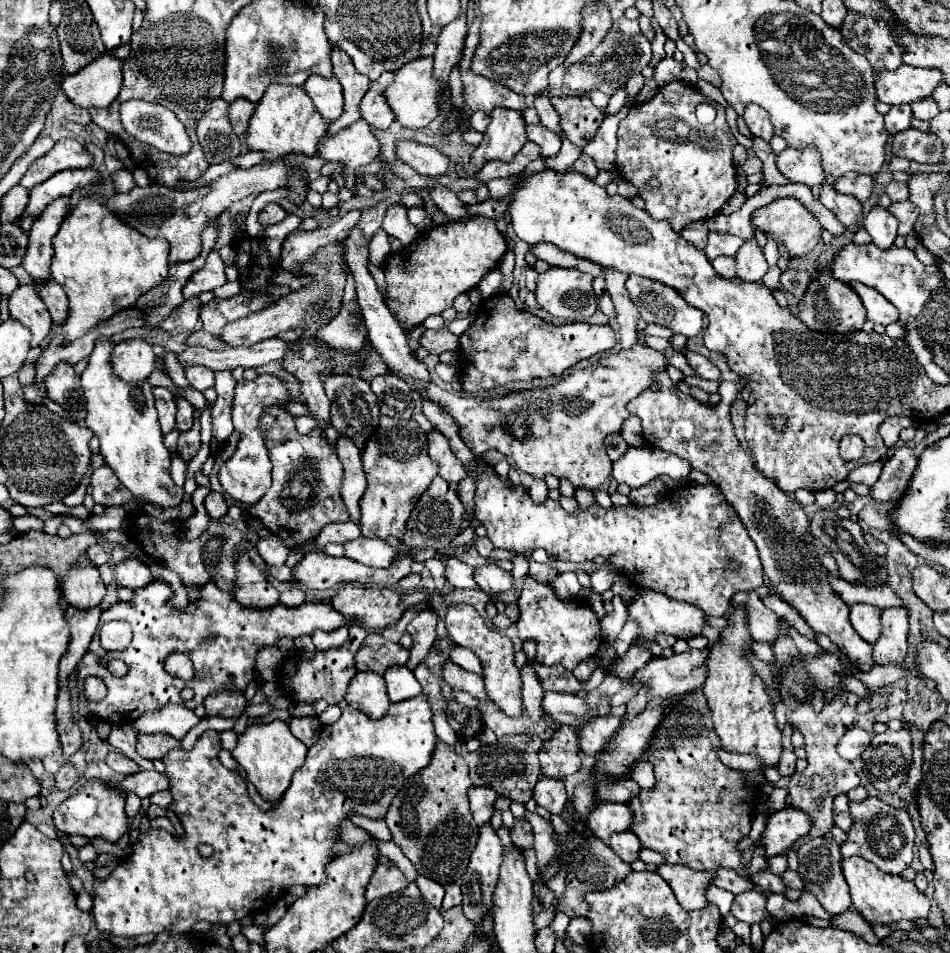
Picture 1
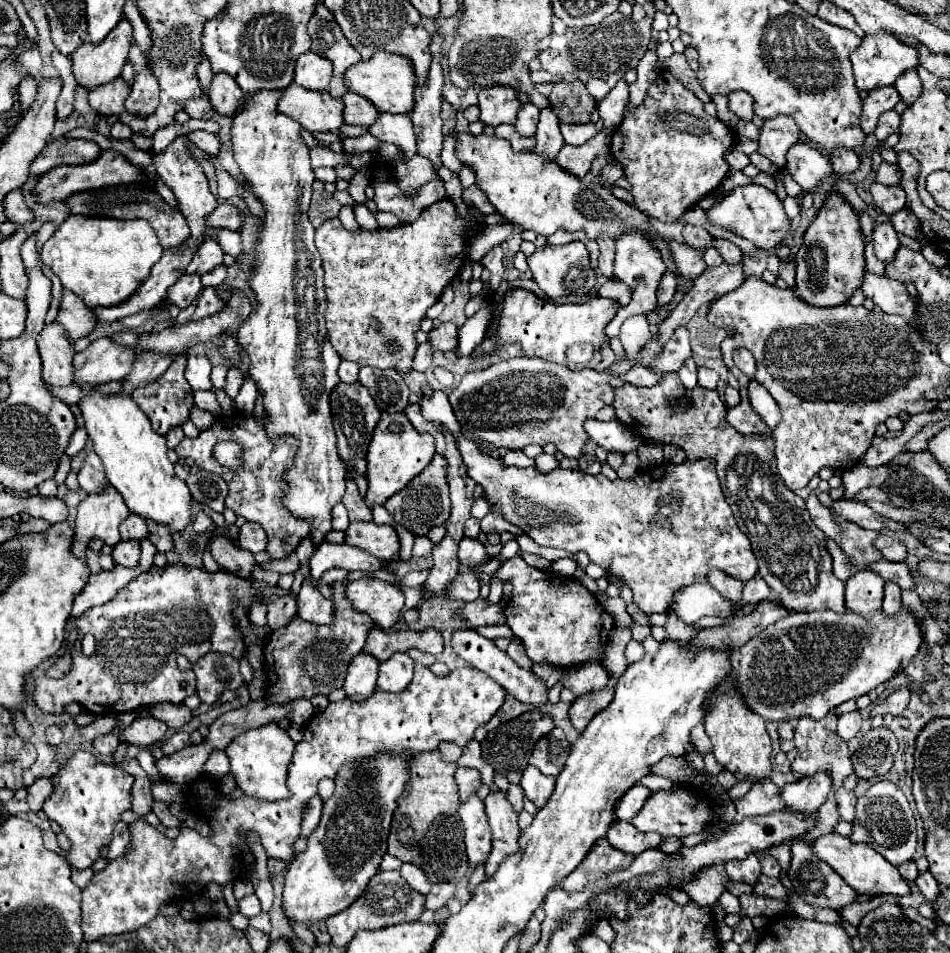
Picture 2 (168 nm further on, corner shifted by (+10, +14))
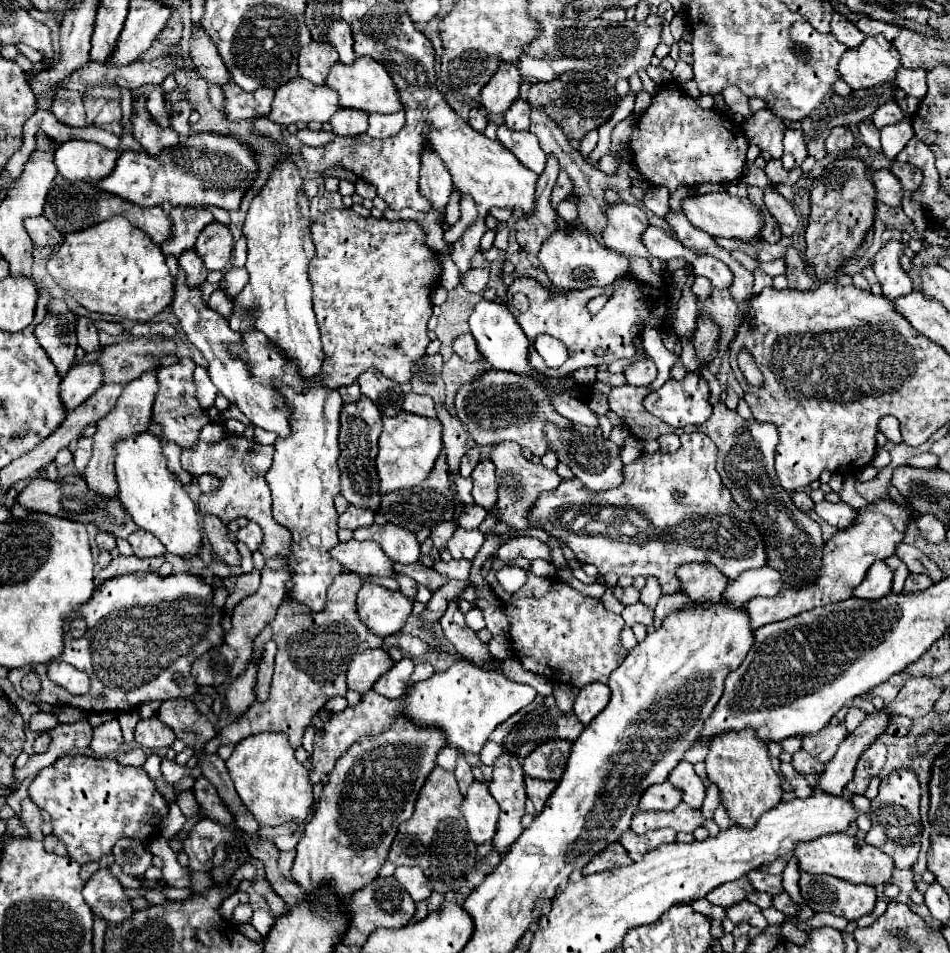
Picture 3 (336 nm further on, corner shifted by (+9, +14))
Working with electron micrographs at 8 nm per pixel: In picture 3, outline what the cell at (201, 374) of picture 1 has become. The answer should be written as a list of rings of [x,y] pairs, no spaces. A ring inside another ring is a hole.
[[[197,366],[195,372],[193,372],[193,378],[195,378],[195,386],[197,386],[197,400],[199,404],[207,410],[209,406],[213,406],[215,402],[215,396],[217,396],[217,388],[213,386],[213,382],[209,380],[209,374],[203,366]]]

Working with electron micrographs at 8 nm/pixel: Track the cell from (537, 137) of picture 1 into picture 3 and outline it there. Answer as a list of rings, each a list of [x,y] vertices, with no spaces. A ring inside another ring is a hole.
[[[515,100],[513,106],[503,114],[505,118],[505,126],[517,132],[525,132],[529,130],[529,110],[531,106],[523,100]]]

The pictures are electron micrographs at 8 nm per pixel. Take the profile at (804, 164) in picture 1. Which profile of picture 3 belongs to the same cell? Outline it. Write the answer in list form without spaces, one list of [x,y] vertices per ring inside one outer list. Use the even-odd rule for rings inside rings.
[[[759,110],[747,118],[745,124],[745,136],[751,144],[759,146],[761,150],[767,150],[773,158],[783,156],[783,136],[785,136],[785,124],[781,118],[777,118],[769,110]]]

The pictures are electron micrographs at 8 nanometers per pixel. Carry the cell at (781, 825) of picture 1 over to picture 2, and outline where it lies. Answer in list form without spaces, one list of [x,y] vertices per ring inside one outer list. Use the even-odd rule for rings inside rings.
[[[820,770],[812,778],[802,778],[798,782],[786,784],[782,788],[782,798],[786,802],[786,808],[790,810],[816,812],[826,802],[830,788],[832,788],[830,774],[826,770]]]

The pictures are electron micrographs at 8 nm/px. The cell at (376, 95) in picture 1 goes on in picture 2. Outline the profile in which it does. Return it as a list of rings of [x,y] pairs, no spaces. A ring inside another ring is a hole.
[[[346,92],[342,100],[344,100],[344,124],[370,126],[380,114],[366,98],[360,98],[358,94]]]

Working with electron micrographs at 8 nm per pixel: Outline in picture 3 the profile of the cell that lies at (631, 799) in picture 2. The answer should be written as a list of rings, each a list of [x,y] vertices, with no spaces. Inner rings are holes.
[[[669,782],[649,786],[645,794],[641,794],[641,802],[637,804],[639,812],[647,810],[673,810],[681,802],[681,792],[673,788]]]

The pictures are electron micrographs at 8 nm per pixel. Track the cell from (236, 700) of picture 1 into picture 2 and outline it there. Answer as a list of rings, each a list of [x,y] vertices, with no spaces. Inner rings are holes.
[[[212,652],[200,658],[192,668],[196,674],[196,692],[204,704],[216,704],[224,690],[236,690],[242,684],[242,674],[238,670],[238,660]]]

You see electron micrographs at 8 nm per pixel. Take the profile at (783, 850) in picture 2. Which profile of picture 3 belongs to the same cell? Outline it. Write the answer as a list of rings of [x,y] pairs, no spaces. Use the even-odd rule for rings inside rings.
[[[791,856],[791,858],[789,858],[789,862],[787,862],[787,866],[785,866],[785,872],[783,872],[783,888],[785,888],[785,892],[787,892],[795,902],[801,902],[801,904],[803,904],[797,882],[799,882],[797,858],[795,858],[795,856]]]

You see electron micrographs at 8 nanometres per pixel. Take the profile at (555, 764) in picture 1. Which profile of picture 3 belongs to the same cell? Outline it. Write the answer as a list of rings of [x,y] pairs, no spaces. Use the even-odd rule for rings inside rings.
[[[549,740],[537,746],[523,762],[523,770],[527,776],[539,780],[561,780],[561,774],[567,766],[571,744],[565,740]]]

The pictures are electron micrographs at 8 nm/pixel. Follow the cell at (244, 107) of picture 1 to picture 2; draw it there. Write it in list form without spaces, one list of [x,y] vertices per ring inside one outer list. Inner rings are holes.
[[[220,72],[220,74],[212,76],[208,98],[218,114],[232,116],[242,102],[242,90],[240,90],[240,86],[236,86],[232,76]]]

